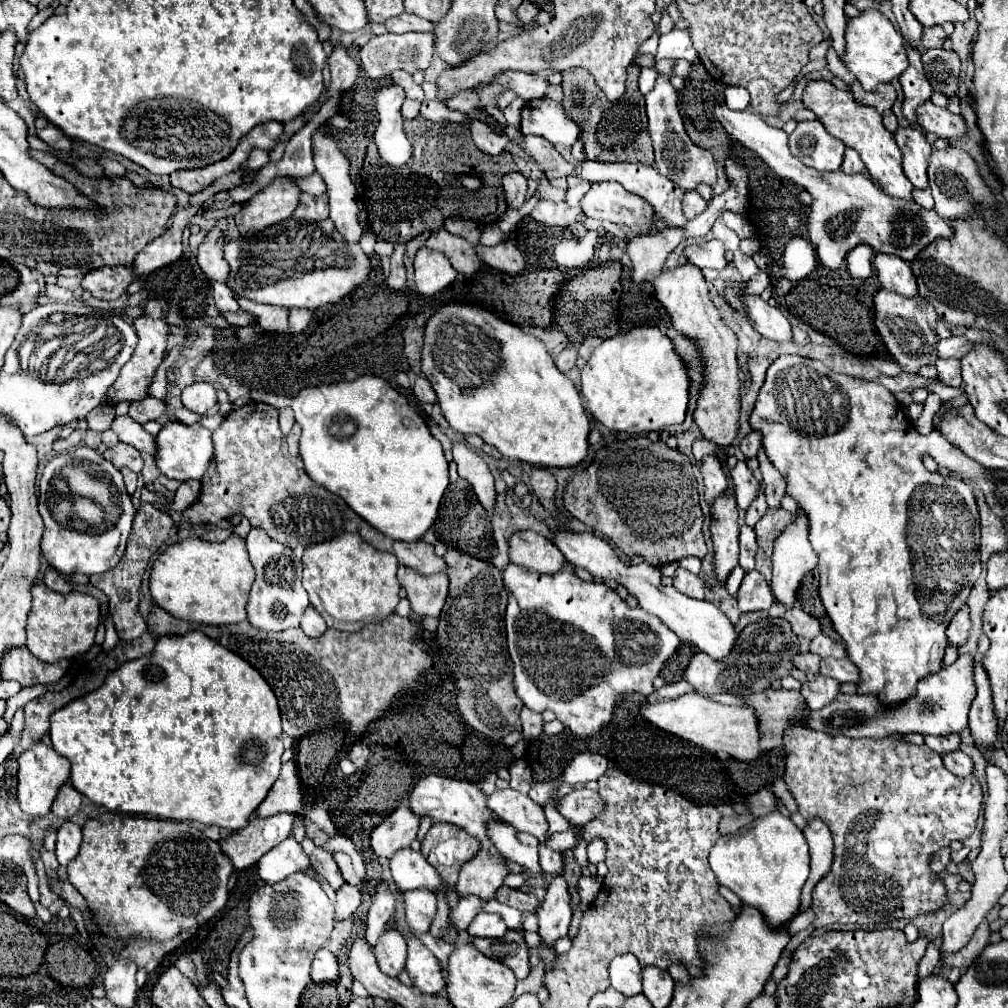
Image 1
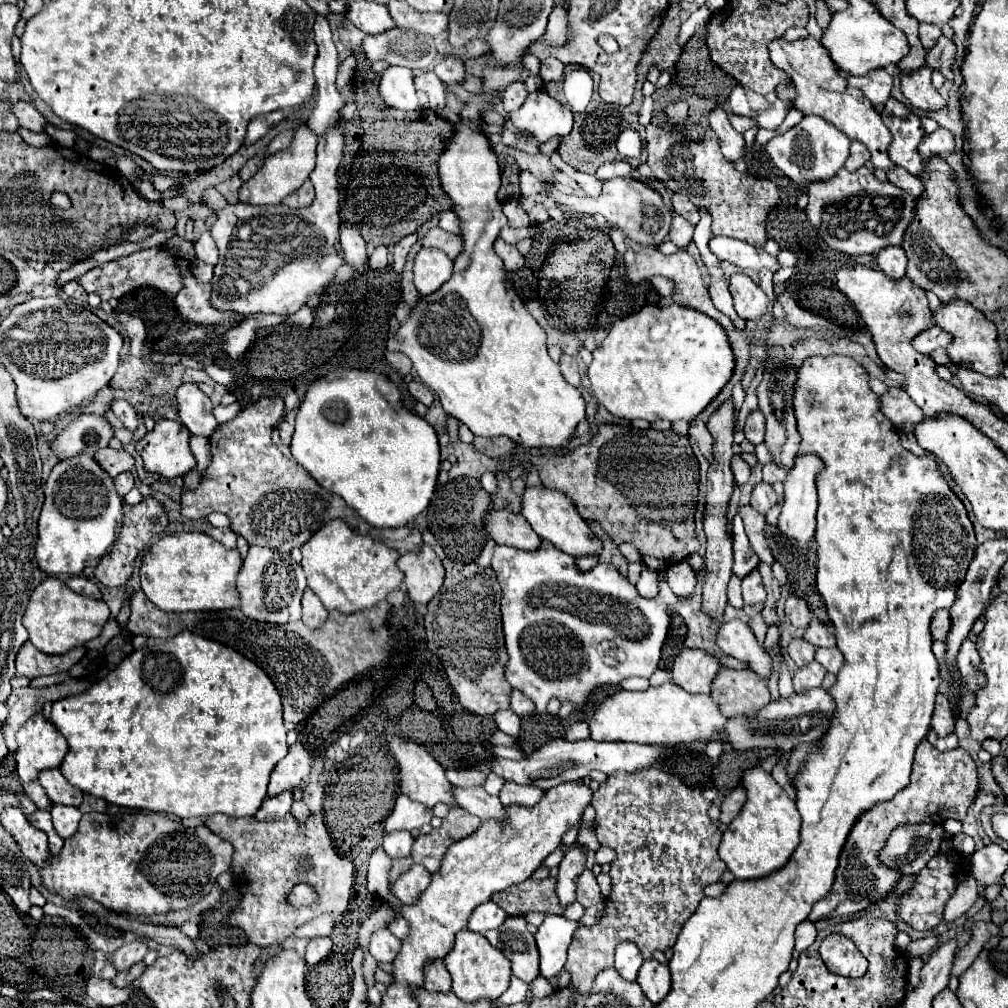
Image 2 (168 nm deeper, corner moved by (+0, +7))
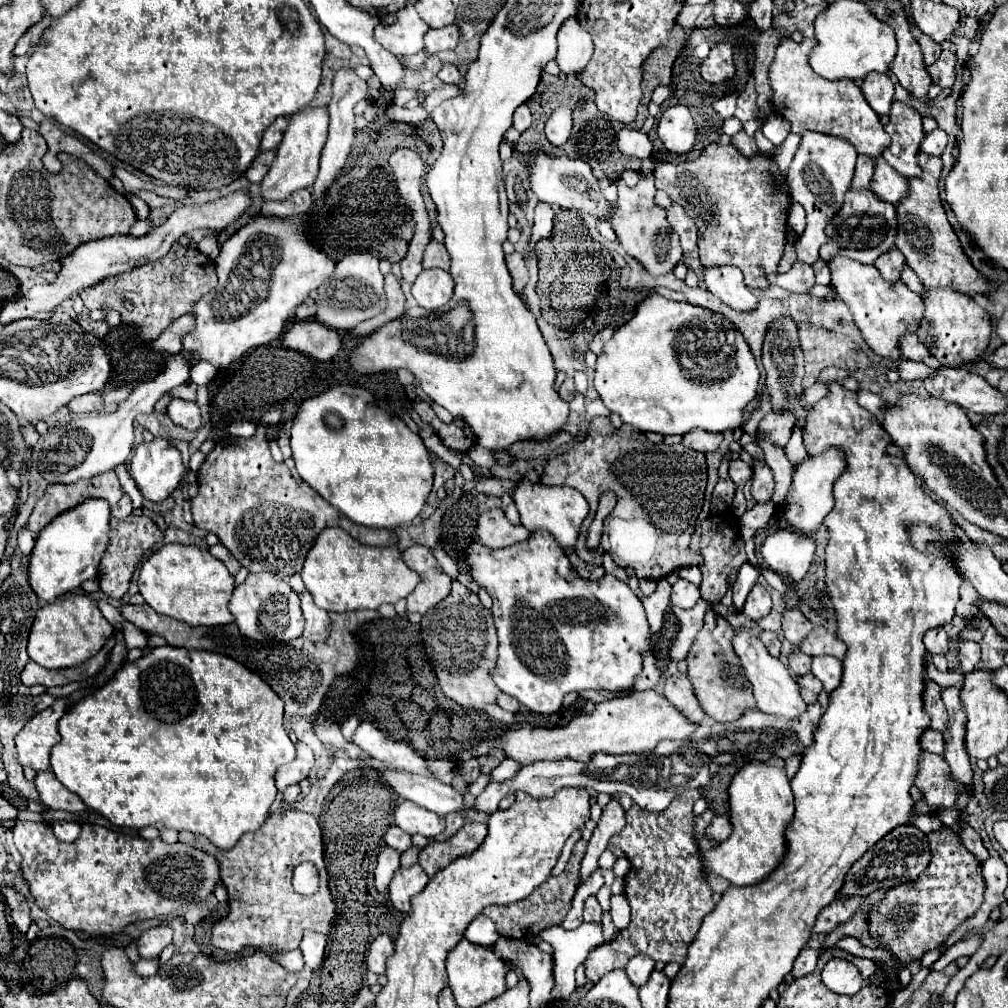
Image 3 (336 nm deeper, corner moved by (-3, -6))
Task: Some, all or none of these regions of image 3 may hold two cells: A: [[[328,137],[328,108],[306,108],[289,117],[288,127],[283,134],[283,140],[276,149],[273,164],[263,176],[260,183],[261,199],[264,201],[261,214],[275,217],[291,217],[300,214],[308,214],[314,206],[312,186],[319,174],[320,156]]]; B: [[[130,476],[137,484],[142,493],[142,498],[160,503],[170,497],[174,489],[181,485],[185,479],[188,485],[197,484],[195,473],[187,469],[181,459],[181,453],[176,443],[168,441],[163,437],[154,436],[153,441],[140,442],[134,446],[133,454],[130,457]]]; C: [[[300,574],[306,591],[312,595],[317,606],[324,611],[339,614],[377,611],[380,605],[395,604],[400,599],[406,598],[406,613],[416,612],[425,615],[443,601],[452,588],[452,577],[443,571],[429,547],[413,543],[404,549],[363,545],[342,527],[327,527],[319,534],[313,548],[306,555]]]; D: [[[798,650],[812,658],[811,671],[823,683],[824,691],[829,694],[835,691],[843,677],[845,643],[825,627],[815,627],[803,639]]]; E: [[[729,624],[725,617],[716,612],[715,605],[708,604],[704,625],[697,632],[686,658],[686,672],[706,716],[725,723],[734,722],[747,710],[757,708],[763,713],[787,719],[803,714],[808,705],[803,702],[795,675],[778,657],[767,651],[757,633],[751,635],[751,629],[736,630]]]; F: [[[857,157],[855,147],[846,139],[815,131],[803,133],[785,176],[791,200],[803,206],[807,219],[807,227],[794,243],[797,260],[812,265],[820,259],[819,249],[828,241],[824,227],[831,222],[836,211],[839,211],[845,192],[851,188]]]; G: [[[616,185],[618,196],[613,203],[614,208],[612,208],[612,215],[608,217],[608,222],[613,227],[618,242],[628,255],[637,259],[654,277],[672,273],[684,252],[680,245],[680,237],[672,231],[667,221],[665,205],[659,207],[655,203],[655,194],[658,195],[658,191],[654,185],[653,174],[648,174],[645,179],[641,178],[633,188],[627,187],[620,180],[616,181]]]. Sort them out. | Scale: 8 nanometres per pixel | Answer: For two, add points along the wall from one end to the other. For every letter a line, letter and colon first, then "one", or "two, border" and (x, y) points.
A: two, border (310, 189), (308, 187), (302, 188), (286, 199), (264, 202)
B: one
C: two, border (401, 549), (402, 560), (419, 577), (418, 583), (406, 597)
D: two, border (812, 658), (816, 655), (826, 654), (841, 660)
E: two, border (737, 630), (731, 639), (732, 649), (747, 682), (751, 686), (752, 695), (758, 707)
F: one
G: one

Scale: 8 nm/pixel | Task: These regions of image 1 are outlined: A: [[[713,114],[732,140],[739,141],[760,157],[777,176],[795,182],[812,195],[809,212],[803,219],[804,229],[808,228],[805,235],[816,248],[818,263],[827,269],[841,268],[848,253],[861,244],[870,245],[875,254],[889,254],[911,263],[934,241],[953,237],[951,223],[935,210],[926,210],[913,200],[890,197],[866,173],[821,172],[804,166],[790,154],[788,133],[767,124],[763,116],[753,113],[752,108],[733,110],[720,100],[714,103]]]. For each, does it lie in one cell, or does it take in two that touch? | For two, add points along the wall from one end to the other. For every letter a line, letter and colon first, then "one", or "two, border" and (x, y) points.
A: one

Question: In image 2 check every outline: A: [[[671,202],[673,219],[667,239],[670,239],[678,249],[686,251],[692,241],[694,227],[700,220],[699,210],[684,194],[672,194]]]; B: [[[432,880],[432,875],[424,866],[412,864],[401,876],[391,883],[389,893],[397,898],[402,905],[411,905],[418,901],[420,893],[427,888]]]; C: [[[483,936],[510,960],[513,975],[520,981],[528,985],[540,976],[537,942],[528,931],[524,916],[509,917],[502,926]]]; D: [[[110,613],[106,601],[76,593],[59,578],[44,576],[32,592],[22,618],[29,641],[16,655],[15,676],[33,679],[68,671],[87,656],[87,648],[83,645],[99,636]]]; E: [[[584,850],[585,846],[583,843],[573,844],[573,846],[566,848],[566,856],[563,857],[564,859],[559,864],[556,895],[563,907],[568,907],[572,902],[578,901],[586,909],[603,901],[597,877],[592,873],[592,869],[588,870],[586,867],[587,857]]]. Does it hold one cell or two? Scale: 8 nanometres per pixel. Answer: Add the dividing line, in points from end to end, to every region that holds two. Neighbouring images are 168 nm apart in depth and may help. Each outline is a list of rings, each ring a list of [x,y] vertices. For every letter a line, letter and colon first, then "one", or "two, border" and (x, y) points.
A: two, border (672, 209), (683, 217), (694, 226)
B: one
C: one
D: two, border (28, 641), (40, 651), (49, 654), (59, 654), (74, 647), (83, 646)
E: two, border (586, 869), (576, 880), (577, 900)

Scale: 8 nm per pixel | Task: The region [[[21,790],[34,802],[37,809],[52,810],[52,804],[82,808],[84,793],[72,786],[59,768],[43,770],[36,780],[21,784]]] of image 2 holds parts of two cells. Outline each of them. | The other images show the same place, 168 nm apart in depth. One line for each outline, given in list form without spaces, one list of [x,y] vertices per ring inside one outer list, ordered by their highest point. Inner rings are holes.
[[[59,768],[43,770],[37,778],[49,800],[53,803],[82,808],[84,804],[84,793],[82,790],[72,786]]]
[[[38,779],[21,784],[21,790],[34,802],[38,810],[48,810],[48,812],[51,812],[52,804],[55,803],[49,800]]]

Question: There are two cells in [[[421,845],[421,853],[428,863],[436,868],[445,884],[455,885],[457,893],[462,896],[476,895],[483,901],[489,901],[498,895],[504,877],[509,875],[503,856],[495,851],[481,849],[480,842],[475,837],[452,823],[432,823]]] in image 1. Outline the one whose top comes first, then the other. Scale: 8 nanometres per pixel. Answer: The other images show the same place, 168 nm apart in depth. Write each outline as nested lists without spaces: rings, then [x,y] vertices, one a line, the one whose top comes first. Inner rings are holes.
[[[434,822],[421,844],[421,853],[445,884],[455,885],[462,865],[481,849],[480,842],[452,823]]]
[[[480,849],[477,855],[471,858],[471,861],[460,868],[455,887],[457,893],[462,896],[476,895],[483,901],[489,901],[498,895],[499,889],[503,886],[504,877],[508,875],[508,868],[506,868],[503,856],[495,851]]]

